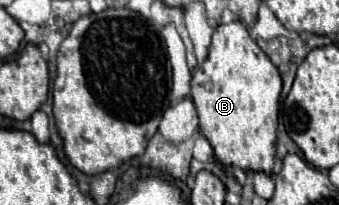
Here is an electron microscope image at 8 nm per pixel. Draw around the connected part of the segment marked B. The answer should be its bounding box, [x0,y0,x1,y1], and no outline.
[191,21,281,173]

